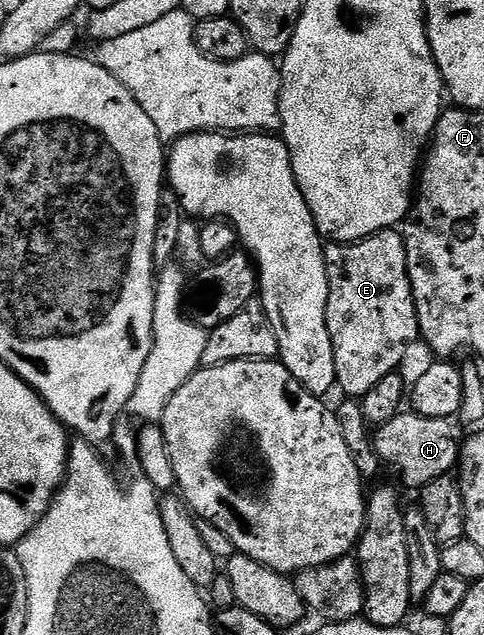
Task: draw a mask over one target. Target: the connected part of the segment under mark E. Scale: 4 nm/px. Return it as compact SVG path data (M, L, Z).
M388 229L355 243L328 242L323 256L329 281L327 328L333 341L335 382L344 396L362 397L400 370L411 342L420 338L403 236Z

